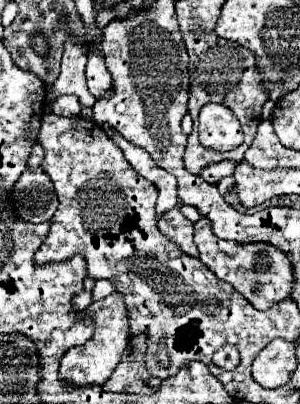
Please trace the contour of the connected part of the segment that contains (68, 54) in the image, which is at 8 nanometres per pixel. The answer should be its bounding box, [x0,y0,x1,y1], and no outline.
[53,36,95,106]

